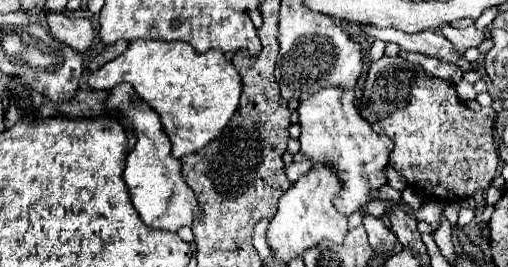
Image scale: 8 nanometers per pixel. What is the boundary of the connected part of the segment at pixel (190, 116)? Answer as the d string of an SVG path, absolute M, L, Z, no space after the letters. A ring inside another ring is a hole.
M158 40L130 42L124 54L106 62L100 70L90 74L90 78L88 78L88 86L92 90L106 90L106 92L122 82L130 84L134 88L136 96L160 116L164 132L168 134L168 138L172 142L174 158L182 158L186 154L198 152L200 148L204 148L206 142L214 140L224 130L224 126L230 122L232 114L238 108L240 88L242 88L236 68L224 58L224 54L220 50L208 50L204 54L200 54L186 42L158 42Z

